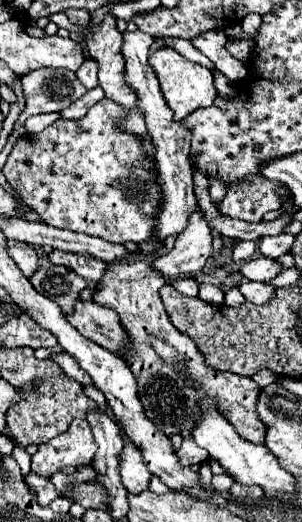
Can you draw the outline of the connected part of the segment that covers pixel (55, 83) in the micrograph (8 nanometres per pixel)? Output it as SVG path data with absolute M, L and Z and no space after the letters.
M61 68L35 70L23 76L21 84L27 104L17 120L19 124L23 124L33 114L61 112L87 92L83 84L77 80L75 72Z

